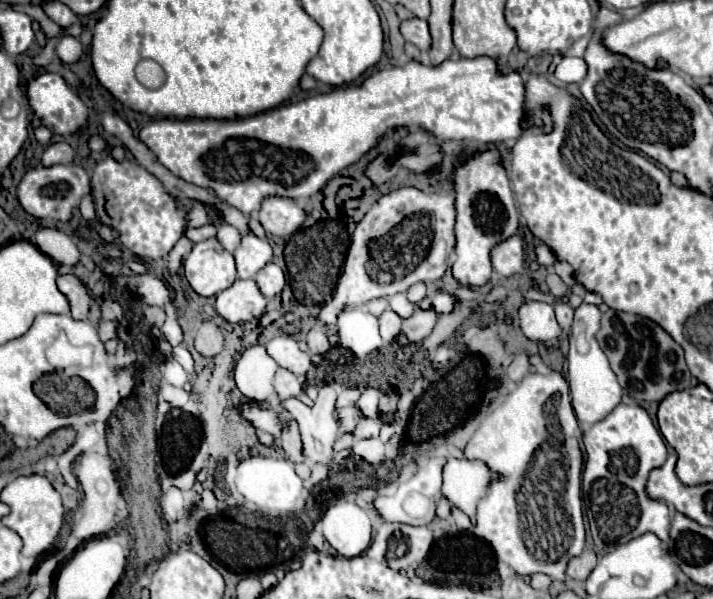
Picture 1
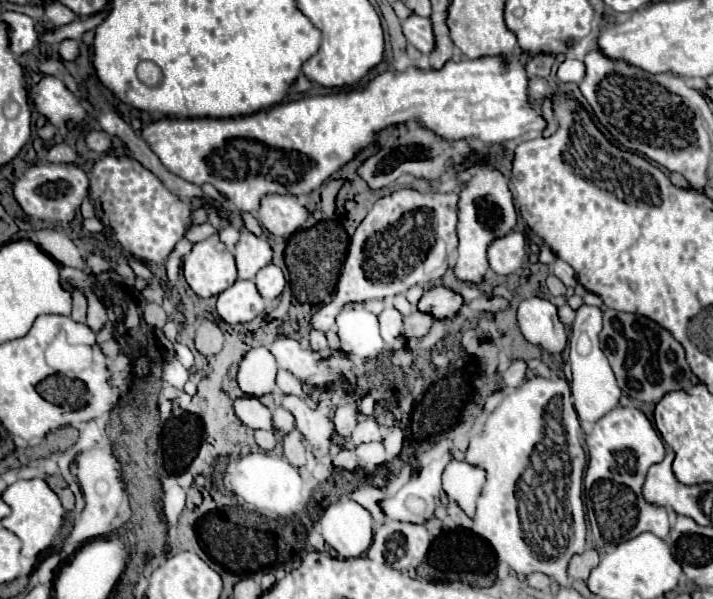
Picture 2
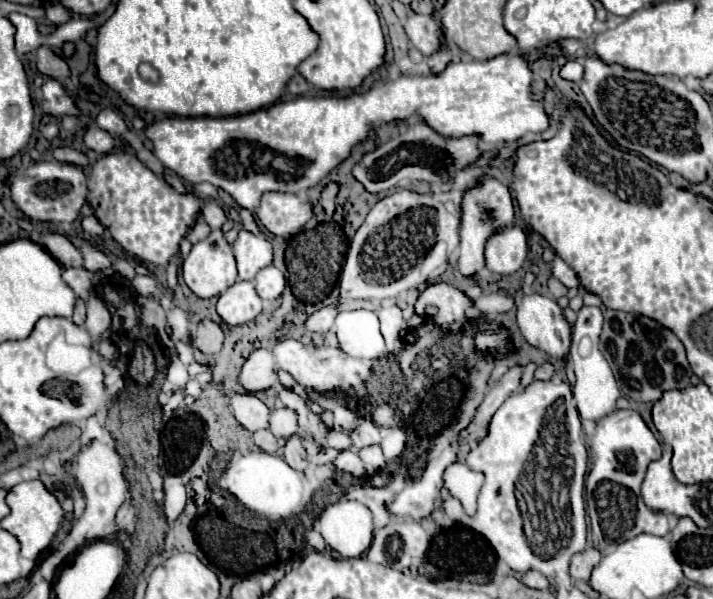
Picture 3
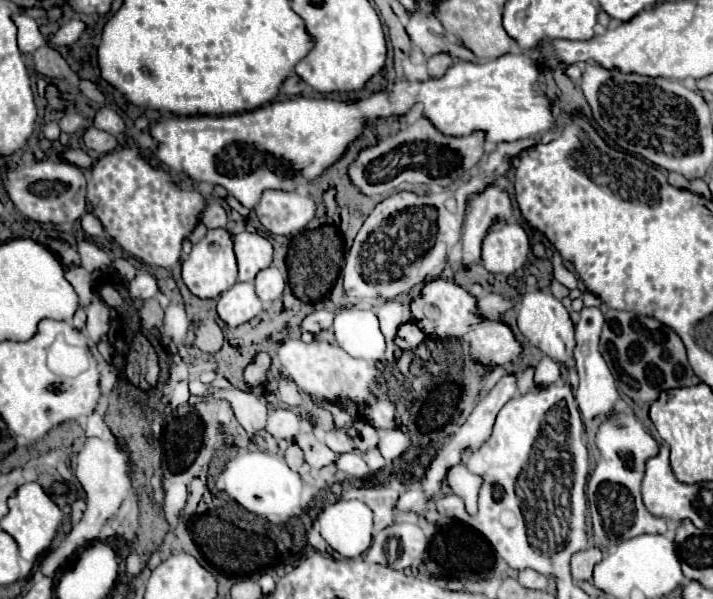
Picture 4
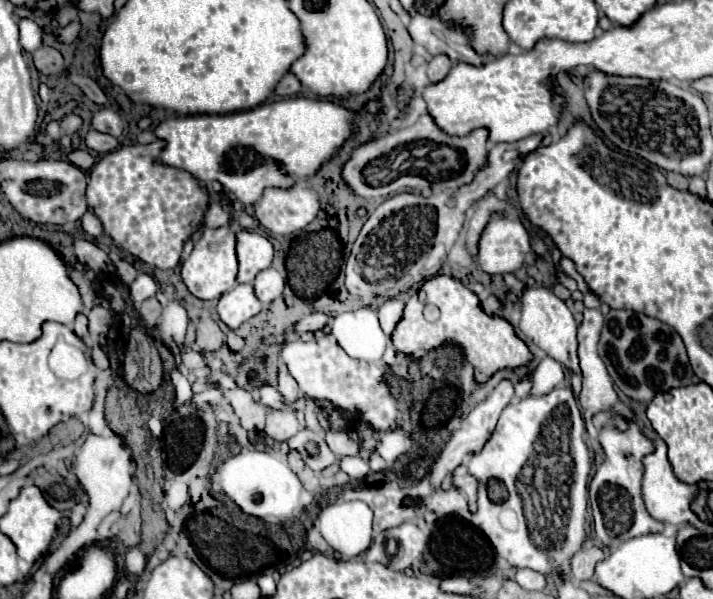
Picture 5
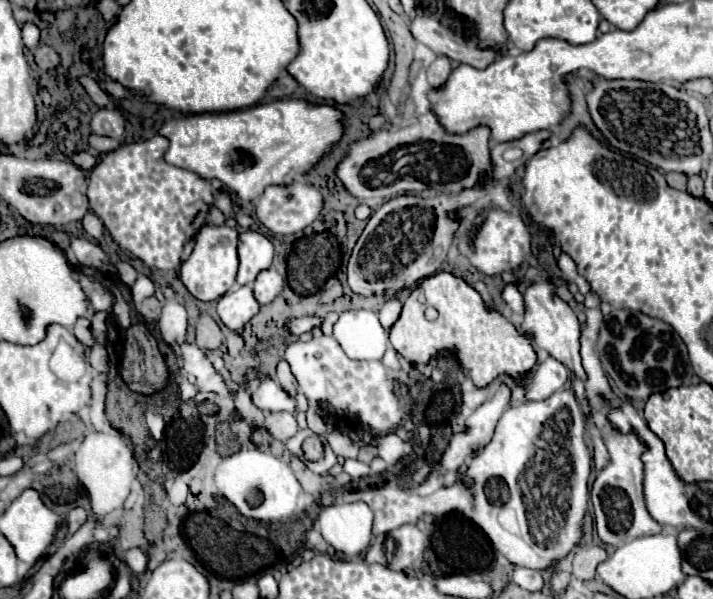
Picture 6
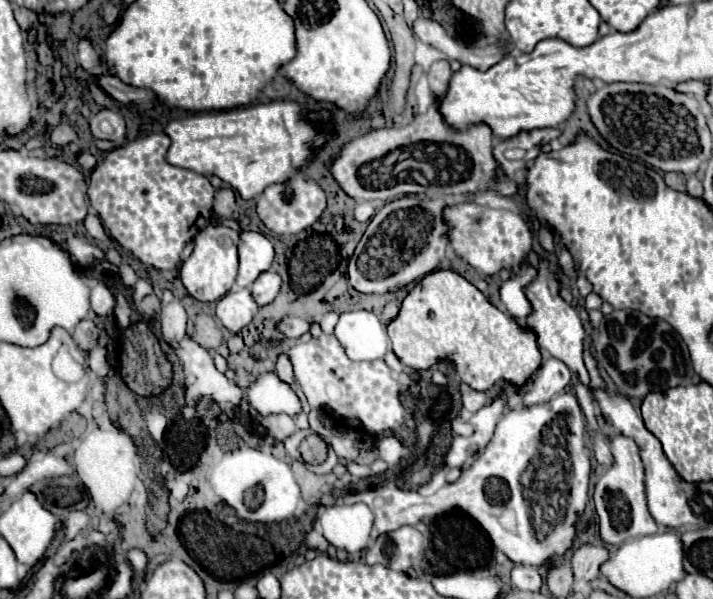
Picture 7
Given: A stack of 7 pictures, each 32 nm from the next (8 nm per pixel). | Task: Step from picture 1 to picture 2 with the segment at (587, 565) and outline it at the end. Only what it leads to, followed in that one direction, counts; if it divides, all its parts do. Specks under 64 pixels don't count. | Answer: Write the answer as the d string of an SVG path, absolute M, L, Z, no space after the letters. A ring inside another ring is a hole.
M588 548L584 550L582 554L576 554L572 556L570 560L570 568L568 568L568 576L570 580L588 580L592 568L600 562L600 556L594 548Z

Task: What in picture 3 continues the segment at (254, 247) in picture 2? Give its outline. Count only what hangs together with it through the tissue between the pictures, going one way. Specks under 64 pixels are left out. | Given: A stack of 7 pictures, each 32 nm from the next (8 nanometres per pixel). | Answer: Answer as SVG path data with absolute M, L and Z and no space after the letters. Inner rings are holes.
M242 230L232 248L238 262L240 280L254 280L262 268L272 264L272 244L262 236Z

